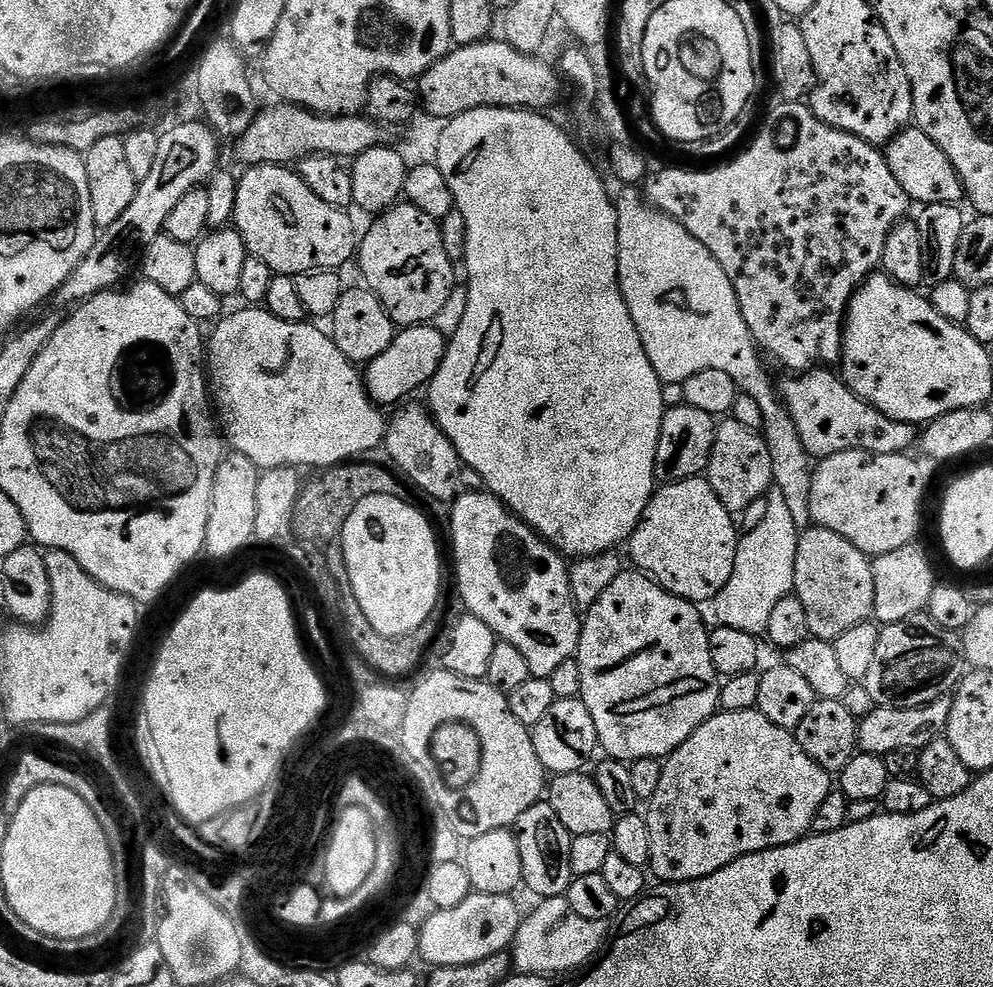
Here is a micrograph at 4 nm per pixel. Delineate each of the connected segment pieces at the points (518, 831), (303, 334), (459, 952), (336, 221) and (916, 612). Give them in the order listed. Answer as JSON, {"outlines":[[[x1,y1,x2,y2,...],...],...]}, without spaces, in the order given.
{"outlines":[[[541,802,530,806,522,818,518,818,514,825,518,851,522,853,523,887,529,888,536,898,562,896,567,893,574,879,570,870,570,842,573,835,558,822,558,814,554,814,552,805]],[[244,306,241,309,241,312,230,313,231,311,229,311,213,327,217,328,213,330,212,336,210,332,210,339,206,344,206,372,210,377,210,396,214,401,219,423,222,425,223,435,232,452,241,452,261,470,266,468,316,468,312,470,323,470,345,462,355,461,357,458,363,457,360,456,363,452,372,452,375,448,379,449,383,445,384,434,388,430,388,420,380,413,383,411,368,397,368,389,364,386,361,369,348,360,346,354,342,354,342,350,338,350,338,346,325,329,323,332,322,329,308,324,312,322,299,324,282,322,282,318,274,318,274,314,270,314,260,306]],[[473,892,466,902,458,902,458,906,450,910,433,911,433,916,418,928,419,959,424,959,432,968,466,966,482,962,482,958,490,958,490,954,511,949,512,939,518,934,522,919,522,911,514,901,512,896]],[[254,164,243,170,245,172,239,173,236,182,237,200,234,202,232,224,248,247,249,256,262,258,274,274,295,278,319,268,343,269,343,264,357,255,358,232,356,236,356,224,348,217,349,213,343,208,330,206,330,202,322,202,322,198,306,186,299,171,283,164]],[[913,542,906,546,898,546,898,550,890,550,890,554,882,554,872,560,874,574,874,606,875,619,881,625,893,624,919,616,930,602,930,594,936,589,938,577,932,573,932,564,928,556]]]}

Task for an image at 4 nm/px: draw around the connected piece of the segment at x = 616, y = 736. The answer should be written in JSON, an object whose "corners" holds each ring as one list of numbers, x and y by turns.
{"corners":[[639,570,631,571,621,571,620,576,614,578,614,582,610,582,610,586,603,592,602,598,598,598,598,602,594,602,594,606,587,609,586,615,583,617,580,626,580,644,576,647,574,657,578,662,578,670,582,674,582,690,579,699,583,700,586,710,590,710,590,714,594,718,594,730,598,730,600,748,605,757,625,762,633,760,663,761,674,750,678,750,678,746,682,746,682,742,686,742,686,738,690,738,690,734,694,734,694,730,698,730,698,726,702,726,702,722,706,722,711,716,716,715,720,708,722,677,710,658,710,628,709,625,704,625,704,620,700,617,701,609,691,600,683,600,670,594,651,576,645,576]]}

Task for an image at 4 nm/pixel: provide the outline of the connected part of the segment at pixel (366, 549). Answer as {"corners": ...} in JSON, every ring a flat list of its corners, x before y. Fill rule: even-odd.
{"corners":[[371,496,362,498,354,506,354,514,346,518,340,531,338,545,344,551,342,567,348,572,350,595,358,598,366,622,374,626,377,634,387,636,405,636,422,622,429,620,437,611,436,603,440,600,440,583,444,576,440,573,440,544,436,541,436,532,432,524,408,500,399,500,393,496]]}

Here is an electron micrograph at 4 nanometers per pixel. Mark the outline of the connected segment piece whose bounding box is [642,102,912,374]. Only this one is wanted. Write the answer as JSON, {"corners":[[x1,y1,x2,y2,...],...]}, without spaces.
{"corners":[[780,102,769,114,768,124,761,126,752,145,737,160,721,168,708,168,705,172,695,172,692,168,664,168,657,176,652,174,647,177,642,191,652,207,686,226,686,230,690,230,690,234,694,234,694,238,698,238,698,242,702,242,702,246,706,246,706,250,718,258,722,270,726,270,726,278,730,278,734,286,734,294,738,294,742,318,746,318,746,326,750,326,750,334,756,339,757,345,765,353,768,351,782,367,789,368,792,374,810,372,817,366,836,366,841,363,844,355,844,321,848,319,848,304,852,301,852,295,881,267,889,234,896,224,907,217,907,210,912,206,912,201,894,177,881,149,854,134,826,126,826,122,819,120,804,102]]}

